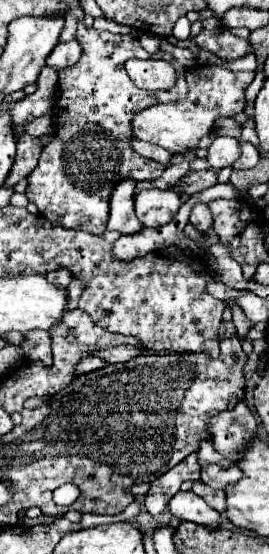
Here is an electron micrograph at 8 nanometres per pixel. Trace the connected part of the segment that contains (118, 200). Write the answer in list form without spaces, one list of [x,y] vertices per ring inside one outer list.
[[[122,180],[120,186],[114,188],[110,198],[108,230],[116,230],[120,234],[138,234],[144,228],[134,212],[134,188],[134,180]]]

